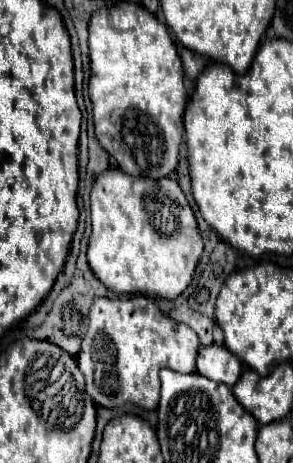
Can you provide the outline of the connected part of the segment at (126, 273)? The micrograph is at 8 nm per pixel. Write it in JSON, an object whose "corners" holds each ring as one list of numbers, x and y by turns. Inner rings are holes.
{"corners":[[118,167,108,169,92,185,90,209,92,209,92,235,88,243,88,263,94,275,110,291,118,295,142,293,142,295,152,295,152,297,174,299,190,285,204,245,198,233,196,217,180,185,174,179,130,177]]}

